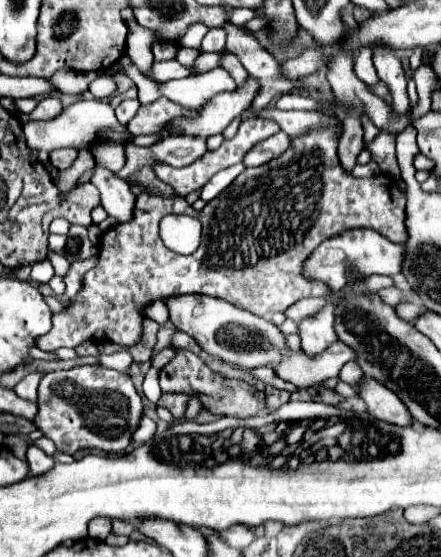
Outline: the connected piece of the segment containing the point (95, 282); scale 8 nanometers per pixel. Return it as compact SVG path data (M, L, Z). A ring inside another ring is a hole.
M311 130L303 136L291 138L291 146L271 162L259 168L245 168L229 188L213 198L201 212L187 206L185 198L161 198L153 194L139 194L135 216L127 224L107 230L99 244L99 264L85 274L83 290L69 308L53 316L53 328L37 340L41 350L53 352L57 348L75 348L85 340L117 342L131 346L139 338L143 324L141 310L163 296L175 294L207 294L223 298L255 316L285 312L291 304L307 296L325 296L329 290L321 282L311 282L303 276L303 262L309 254L333 234L349 228L373 228L389 240L407 240L405 230L405 194L391 176L379 173L370 178L355 178L345 172L337 158L337 140L341 130ZM167 214L191 214L203 224L201 246L195 254L181 256L171 252L159 238L159 222Z

